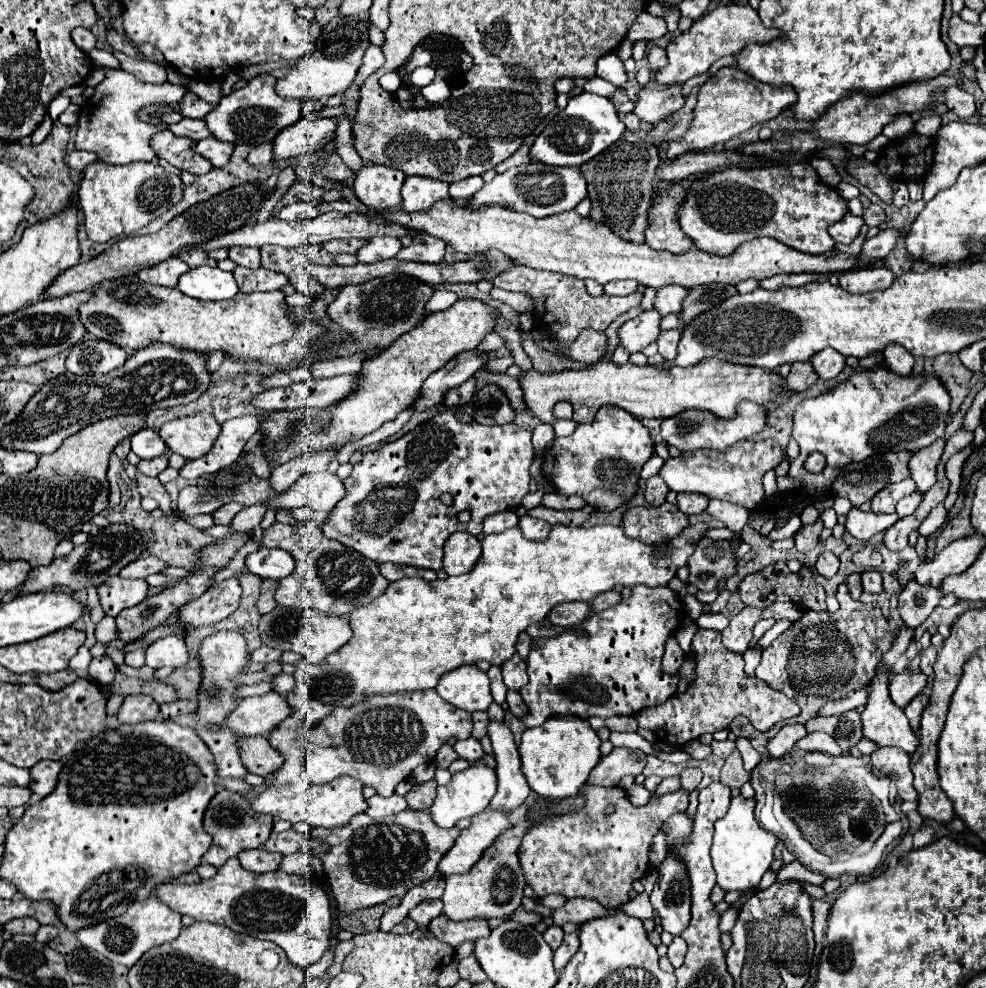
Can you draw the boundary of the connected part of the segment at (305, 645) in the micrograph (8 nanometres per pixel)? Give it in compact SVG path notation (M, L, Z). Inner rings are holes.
M278 606L276 610L262 616L260 636L266 646L278 648L278 650L292 650L302 658L308 658L310 664L318 666L328 654L338 652L352 638L352 628L350 628L348 616L324 616L308 610L302 612L302 610Z

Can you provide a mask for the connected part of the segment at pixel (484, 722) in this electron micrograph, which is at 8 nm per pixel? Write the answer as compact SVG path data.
M476 712L476 714L472 714L472 720L474 720L472 736L474 736L476 740L484 738L484 736L486 736L486 730L488 730L488 714L486 714L486 712Z

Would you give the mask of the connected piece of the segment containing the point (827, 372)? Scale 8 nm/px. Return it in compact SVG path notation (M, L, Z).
M826 348L826 350L822 350L822 352L818 352L818 354L814 354L812 356L812 360L810 360L810 364L814 366L814 370L818 372L818 378L822 378L822 380L832 380L832 378L836 378L838 374L840 374L840 370L844 368L844 356L842 354L838 354L836 350L832 350L832 348Z

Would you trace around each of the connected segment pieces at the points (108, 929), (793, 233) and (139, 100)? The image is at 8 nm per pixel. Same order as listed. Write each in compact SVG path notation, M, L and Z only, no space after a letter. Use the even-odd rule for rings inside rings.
M150 894L144 900L132 902L128 906L128 910L124 914L120 914L120 916L114 916L110 920L104 920L104 922L88 926L88 928L80 928L78 940L86 948L92 948L92 950L100 952L108 960L114 960L114 962L124 964L124 966L130 968L150 948L166 944L166 942L172 942L180 934L180 930L182 930L180 918L182 916L178 912L174 912L172 908L168 908L162 900L158 900L156 894ZM122 930L128 932L128 934L122 934Z
M810 162L790 166L766 166L744 172L742 168L726 168L704 182L694 184L694 192L686 196L680 208L680 226L694 244L710 254L728 256L742 242L770 236L778 242L806 252L828 254L834 240L826 232L832 222L848 214L848 200L836 188L824 184Z
M94 64L94 68L102 68L106 76L94 88L94 96L90 98L90 106L84 107L84 112L80 112L76 148L94 152L94 154L98 154L98 158L102 162L108 162L108 164L128 164L134 160L154 160L156 154L150 148L150 138L154 132L158 132L166 126L164 124L160 124L160 126L146 124L146 122L138 120L136 112L140 108L152 106L152 104L180 102L186 94L186 88L170 84L170 82L160 84L160 86L152 86L152 84L136 80L132 74L128 74L124 70L114 70L114 68L98 66L98 64Z

